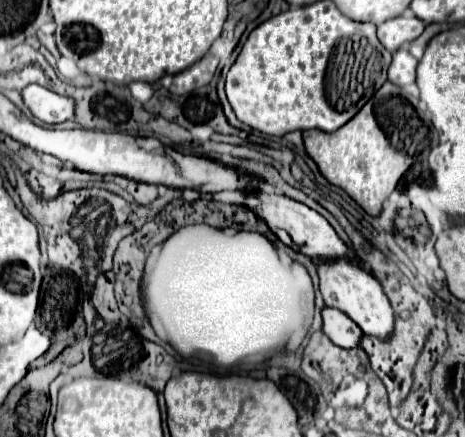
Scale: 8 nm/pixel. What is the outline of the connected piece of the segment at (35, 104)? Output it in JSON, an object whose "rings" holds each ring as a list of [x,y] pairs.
{"rings":[[[29,84],[23,90],[23,100],[33,112],[33,116],[43,120],[45,124],[61,124],[65,120],[75,118],[77,104],[73,98],[55,94],[39,84]]]}

